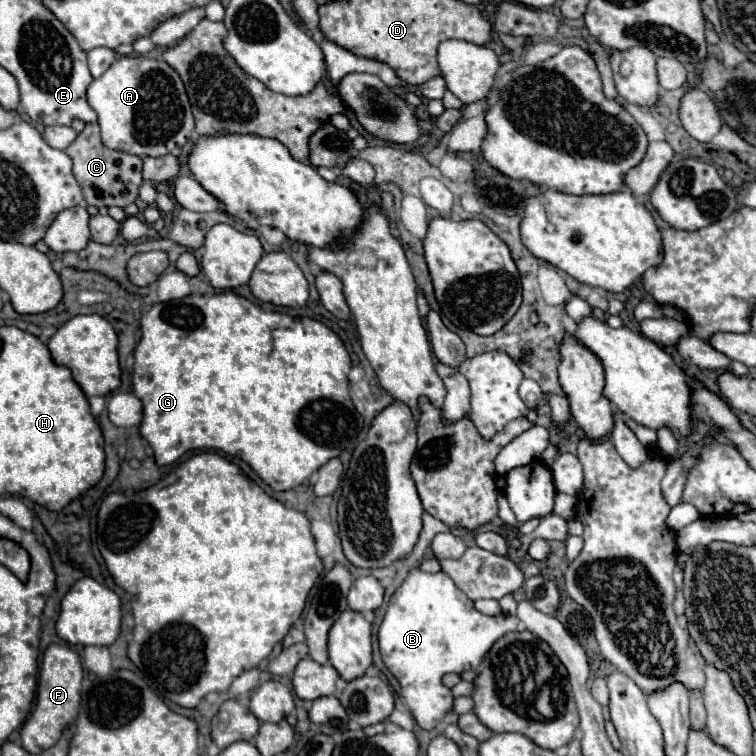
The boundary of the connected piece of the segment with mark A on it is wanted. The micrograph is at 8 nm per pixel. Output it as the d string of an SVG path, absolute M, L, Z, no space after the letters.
M120 57L110 69L94 79L88 87L88 105L98 113L98 125L102 129L102 143L114 151L124 151L138 157L160 157L184 147L194 131L194 117L190 101L180 75L166 63L150 57Z

